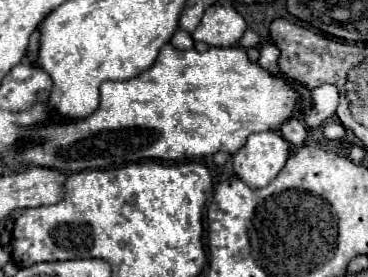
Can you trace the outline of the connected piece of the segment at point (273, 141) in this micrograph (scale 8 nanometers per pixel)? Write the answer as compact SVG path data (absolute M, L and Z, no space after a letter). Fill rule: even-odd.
M277 131L251 133L247 143L233 155L233 169L251 189L265 187L283 169L289 147L291 145Z

